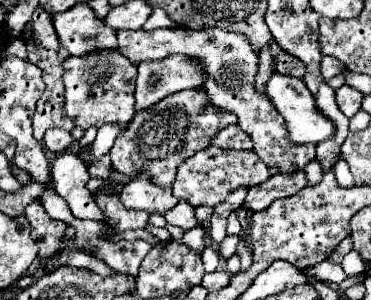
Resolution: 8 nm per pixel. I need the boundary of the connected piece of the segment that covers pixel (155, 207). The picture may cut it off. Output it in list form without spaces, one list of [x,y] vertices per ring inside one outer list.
[[[141,173],[139,177],[131,179],[119,193],[121,203],[129,209],[143,209],[147,213],[165,213],[177,205],[177,197],[173,195],[171,187],[159,187],[147,177],[147,173]]]

